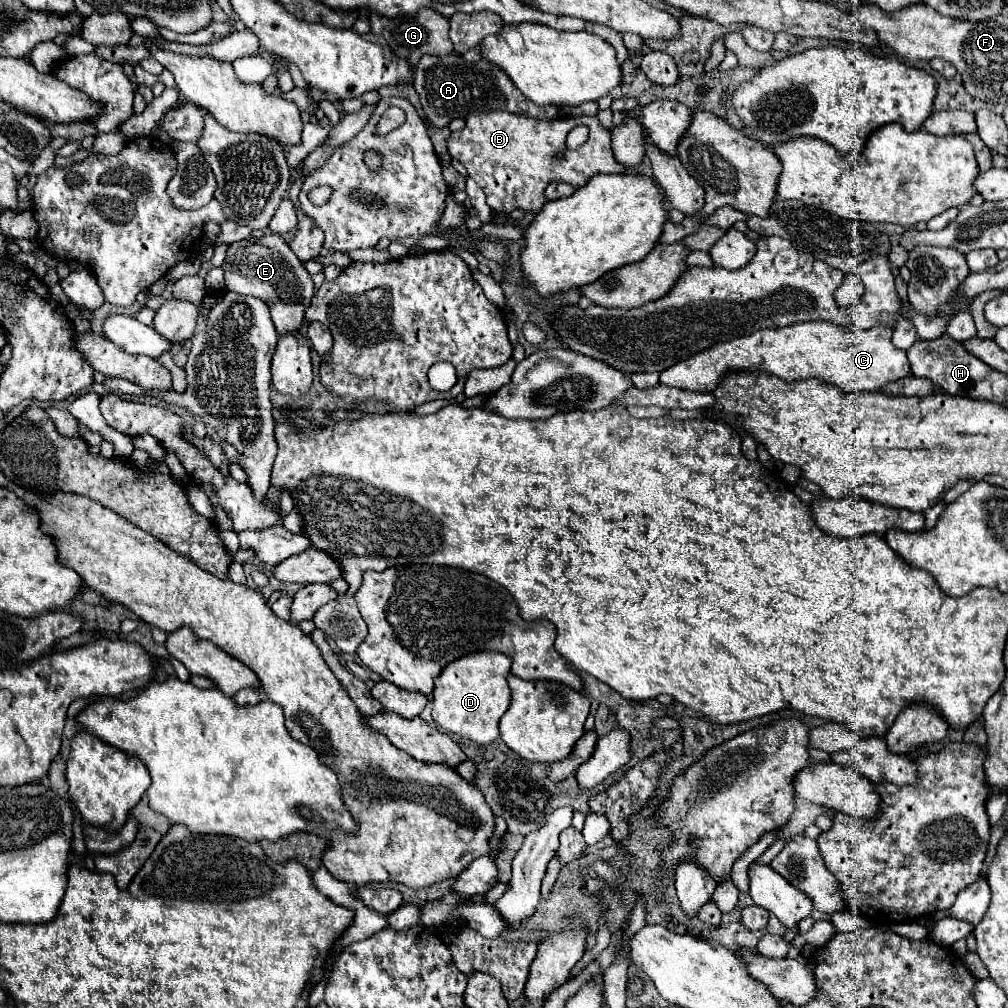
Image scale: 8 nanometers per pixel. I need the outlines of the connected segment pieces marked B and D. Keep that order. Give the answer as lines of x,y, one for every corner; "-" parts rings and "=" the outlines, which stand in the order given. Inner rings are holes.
503,110
477,112
467,116
463,130
451,134
449,154
459,160
469,176
479,184
493,210
523,210
537,214
545,202
545,188
553,180
571,186
583,186
595,174
623,174
625,166
619,164
611,150
611,130
603,128
597,116
579,118
553,118
537,120
523,114
-
577,124
589,128
589,140
577,150
565,146
565,138
-
561,152
561,156
555,156
=
475,652
443,668
439,678
435,680
435,690
433,690
433,718
437,726
441,726
447,732
469,738
477,744
483,744
483,746
491,744
499,736
499,720
511,704
511,690
507,684
509,670
511,670
511,658
499,652

